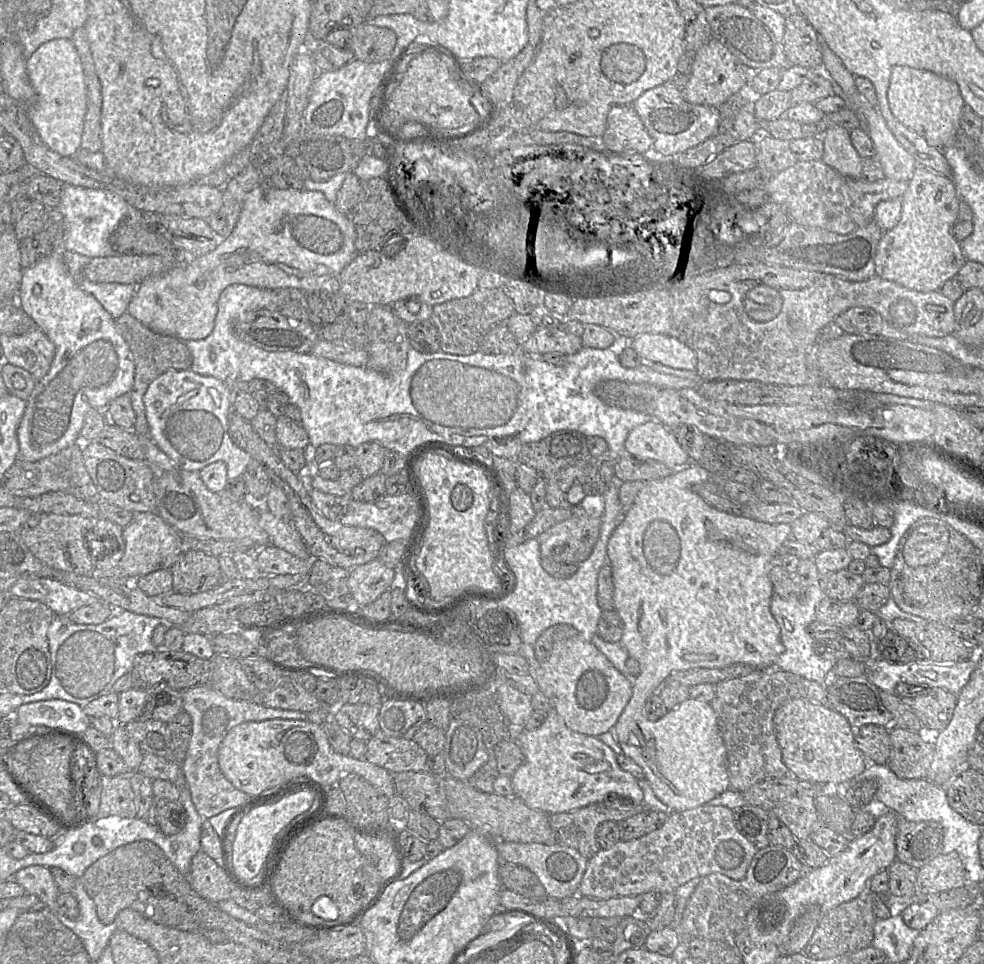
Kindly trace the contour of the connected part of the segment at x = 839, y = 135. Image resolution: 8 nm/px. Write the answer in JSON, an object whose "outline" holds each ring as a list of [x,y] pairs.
{"outline":[[[829,126],[822,135],[822,162],[851,178],[860,178],[862,159],[854,148],[850,131],[842,126]]]}

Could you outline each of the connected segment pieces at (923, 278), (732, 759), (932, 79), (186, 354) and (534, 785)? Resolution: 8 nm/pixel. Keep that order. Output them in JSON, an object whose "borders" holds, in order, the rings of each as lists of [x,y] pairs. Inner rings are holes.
{"borders":[[[[918,164],[902,196],[899,222],[885,231],[875,255],[875,273],[919,292],[939,290],[948,279],[957,277],[966,262],[961,244],[953,235],[960,198],[952,178],[933,173]]],[[[778,668],[756,669],[749,675],[717,683],[715,690],[715,697],[709,704],[716,713],[727,751],[729,789],[739,792],[760,781],[789,773],[773,726],[774,713],[782,704],[801,698],[828,706],[826,684]]],[[[895,66],[890,76],[888,102],[892,113],[904,125],[922,135],[931,146],[943,150],[956,142],[965,105],[956,82],[931,71]]],[[[125,312],[115,320],[115,326],[119,334],[128,344],[135,365],[134,384],[129,392],[132,407],[136,414],[134,432],[137,435],[149,436],[150,427],[147,421],[144,404],[144,395],[148,386],[152,381],[168,370],[190,369],[193,363],[193,357],[184,341],[172,336],[161,335],[152,331],[128,312]]],[[[555,710],[546,714],[545,721],[539,728],[532,731],[523,730],[518,739],[512,740],[517,741],[525,756],[523,764],[511,777],[514,797],[519,798],[531,809],[553,815],[574,811],[595,803],[605,803],[612,809],[631,809],[630,804],[634,806],[643,804],[643,791],[638,785],[638,780],[620,768],[617,755],[613,750],[595,736],[569,729]]]]}

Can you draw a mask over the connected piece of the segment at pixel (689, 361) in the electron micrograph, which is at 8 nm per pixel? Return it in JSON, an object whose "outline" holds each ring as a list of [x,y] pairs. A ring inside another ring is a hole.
{"outline":[[[642,333],[630,340],[630,346],[642,357],[678,369],[694,370],[694,350],[678,338],[660,333]]]}

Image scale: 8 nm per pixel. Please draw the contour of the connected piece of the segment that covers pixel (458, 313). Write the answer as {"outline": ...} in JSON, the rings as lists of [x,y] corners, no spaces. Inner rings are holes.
{"outline":[[[478,288],[471,295],[446,301],[433,307],[430,319],[441,335],[441,350],[455,355],[470,355],[479,350],[481,339],[486,332],[513,315],[513,300],[503,288]]]}

